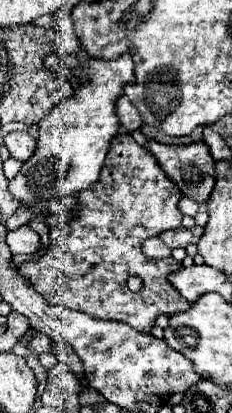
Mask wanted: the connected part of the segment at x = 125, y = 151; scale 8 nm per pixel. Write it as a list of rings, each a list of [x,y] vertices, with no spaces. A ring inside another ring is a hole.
[[[121,128],[111,140],[99,180],[77,196],[79,218],[51,230],[51,246],[45,256],[37,262],[23,262],[17,266],[35,290],[49,304],[65,304],[67,308],[85,312],[93,318],[119,320],[137,332],[147,334],[153,330],[159,316],[171,318],[181,310],[189,310],[191,302],[183,300],[169,282],[169,274],[177,272],[181,262],[173,258],[149,260],[141,252],[141,242],[147,234],[153,232],[153,236],[157,236],[163,230],[179,228],[183,218],[177,210],[181,192],[165,176],[151,152],[139,146],[133,136]],[[133,274],[143,278],[143,288],[139,292],[127,290],[127,278]]]

